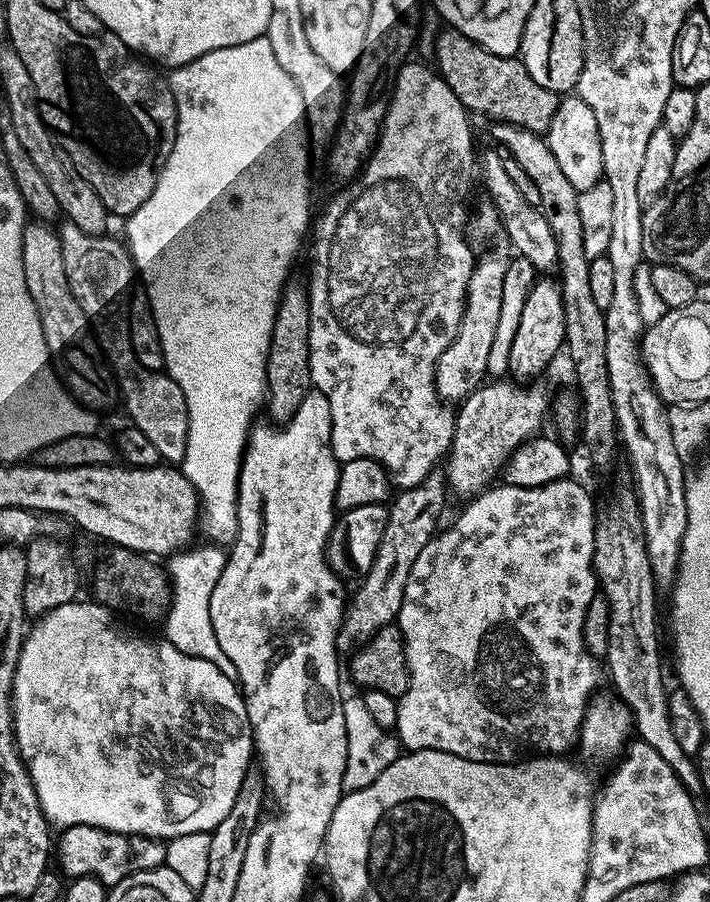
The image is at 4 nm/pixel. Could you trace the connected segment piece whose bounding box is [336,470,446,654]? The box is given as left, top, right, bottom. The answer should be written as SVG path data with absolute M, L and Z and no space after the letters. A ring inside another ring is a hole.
M433 470L421 484L397 491L396 501L394 496L387 505L386 530L382 530L382 542L378 542L374 562L368 573L355 585L356 593L353 596L351 593L347 601L344 617L336 635L337 653L355 652L375 632L399 617L402 598L406 594L406 582L410 578L410 566L414 566L414 558L422 554L422 546L426 546L426 542L430 542L438 531L436 519L444 508L444 492L446 496L445 473Z

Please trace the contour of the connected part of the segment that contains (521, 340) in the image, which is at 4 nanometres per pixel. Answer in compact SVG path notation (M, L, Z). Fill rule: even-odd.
M540 278L537 279L536 283L532 285L532 289L526 294L526 306L522 306L522 318L518 318L518 331L514 334L514 342L510 346L510 358L506 361L506 368L509 368L511 375L520 380L532 380L540 378L540 375L548 368L548 363L555 358L556 355L561 355L562 349L565 347L564 343L564 307L562 306L562 294L560 293L560 285L555 279L552 278Z

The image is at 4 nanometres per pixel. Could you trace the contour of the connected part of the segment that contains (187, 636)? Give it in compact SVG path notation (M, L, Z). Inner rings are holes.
M203 544L183 549L169 557L166 570L170 581L170 601L164 614L165 639L192 657L213 662L227 677L235 679L234 664L222 651L210 621L210 596L225 568L227 553L218 545Z

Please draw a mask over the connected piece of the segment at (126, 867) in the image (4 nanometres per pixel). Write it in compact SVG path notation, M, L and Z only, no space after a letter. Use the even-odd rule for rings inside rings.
M70 826L59 833L60 845L54 852L60 855L60 868L65 877L93 876L105 886L122 882L131 872L145 872L165 867L167 846L163 840L150 836L127 836L121 832L102 830L98 826Z

